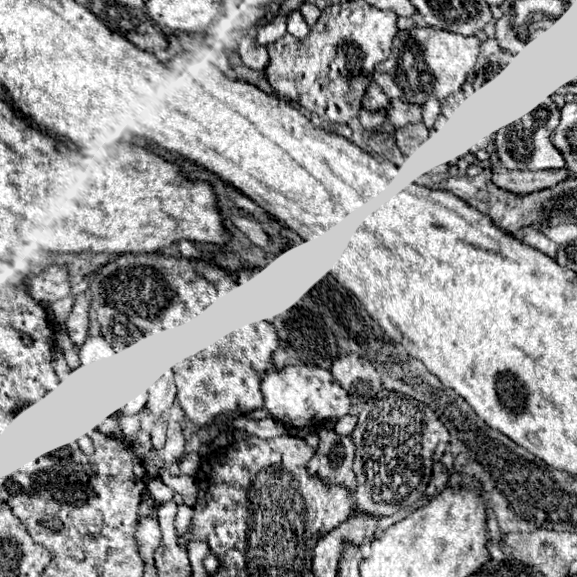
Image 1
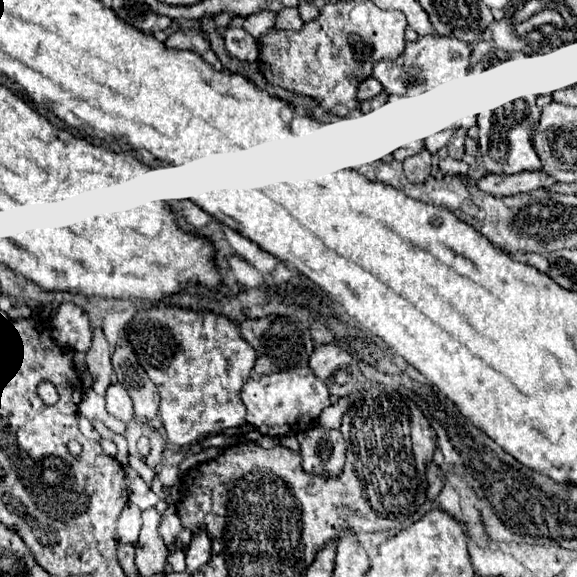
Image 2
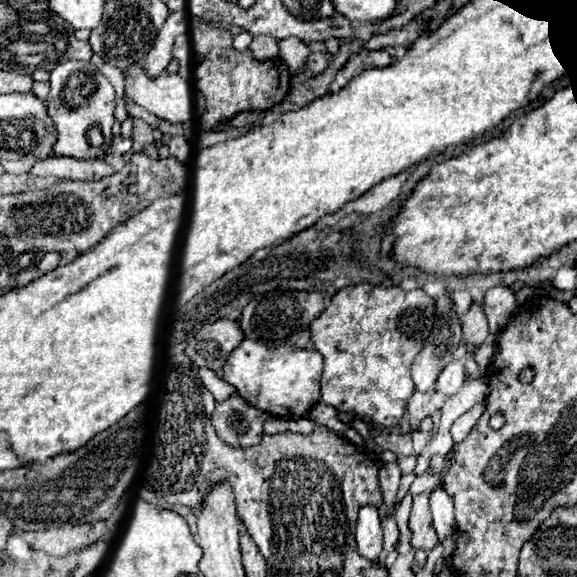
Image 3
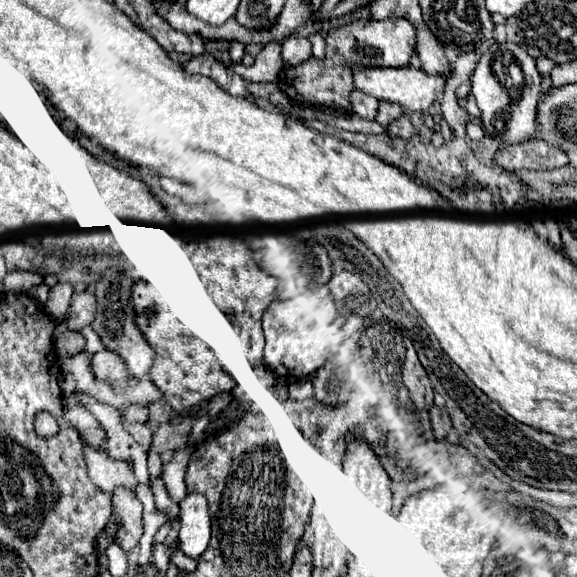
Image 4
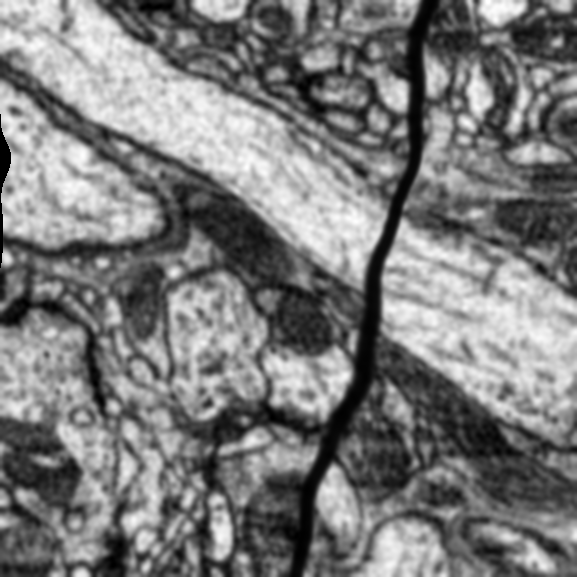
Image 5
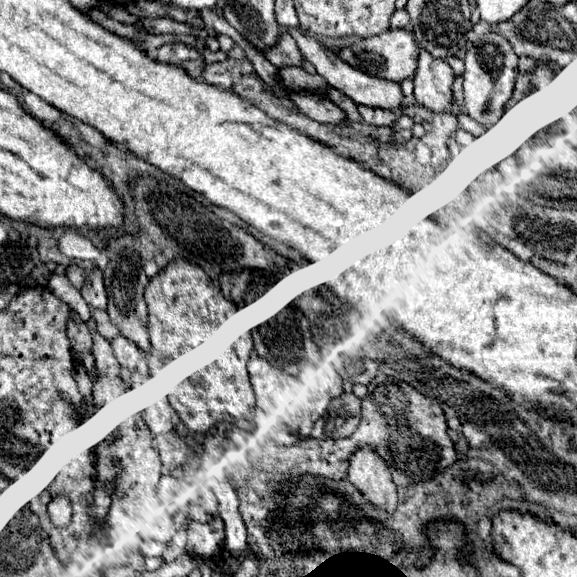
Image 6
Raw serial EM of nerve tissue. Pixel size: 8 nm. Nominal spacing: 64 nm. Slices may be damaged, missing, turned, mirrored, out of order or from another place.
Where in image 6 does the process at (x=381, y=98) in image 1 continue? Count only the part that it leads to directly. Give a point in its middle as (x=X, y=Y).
(x=341, y=99)

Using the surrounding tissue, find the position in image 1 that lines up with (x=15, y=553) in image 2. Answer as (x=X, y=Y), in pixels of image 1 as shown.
(x=19, y=530)

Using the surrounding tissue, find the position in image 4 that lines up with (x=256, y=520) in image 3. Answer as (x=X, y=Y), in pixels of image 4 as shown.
(x=298, y=523)

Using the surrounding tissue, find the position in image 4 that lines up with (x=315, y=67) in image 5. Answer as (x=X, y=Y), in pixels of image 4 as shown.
(x=293, y=61)

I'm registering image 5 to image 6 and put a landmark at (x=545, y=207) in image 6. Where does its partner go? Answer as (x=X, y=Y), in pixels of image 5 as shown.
(x=536, y=198)

